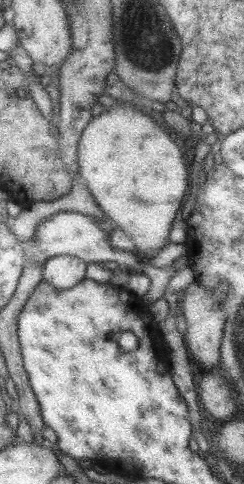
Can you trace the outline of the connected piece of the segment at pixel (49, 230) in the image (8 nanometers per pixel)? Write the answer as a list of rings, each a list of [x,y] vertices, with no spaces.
[[[56,212],[40,222],[31,232],[32,238],[23,243],[24,264],[41,263],[55,255],[76,256],[86,263],[116,262],[124,266],[140,268],[139,258],[132,251],[122,251],[112,247],[109,235],[97,224],[94,217],[76,212]]]

